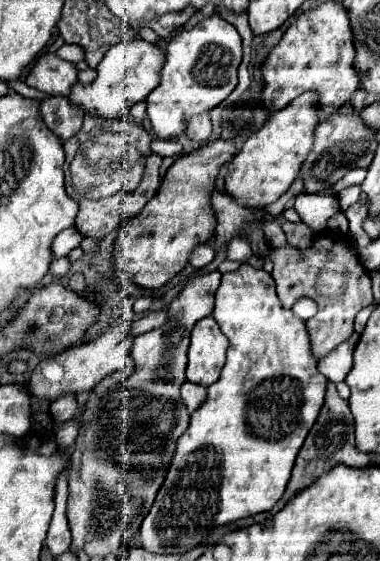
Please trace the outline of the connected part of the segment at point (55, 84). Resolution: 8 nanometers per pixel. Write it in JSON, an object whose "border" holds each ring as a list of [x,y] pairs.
{"border":[[[45,53],[29,71],[25,83],[47,95],[67,95],[71,85],[77,83],[77,69],[73,63],[59,59],[55,53]]]}

